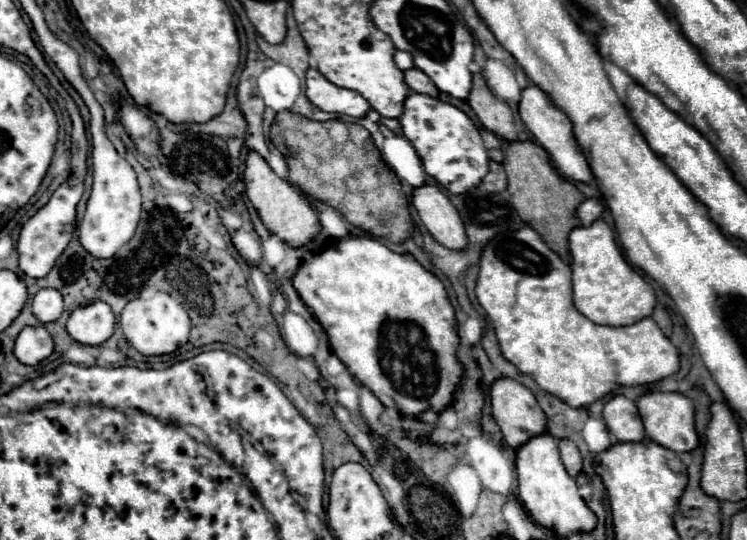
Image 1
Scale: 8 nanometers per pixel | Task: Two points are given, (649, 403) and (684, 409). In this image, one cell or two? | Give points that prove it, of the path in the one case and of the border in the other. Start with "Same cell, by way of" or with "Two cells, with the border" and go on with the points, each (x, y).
Same cell, by way of (667, 410)

